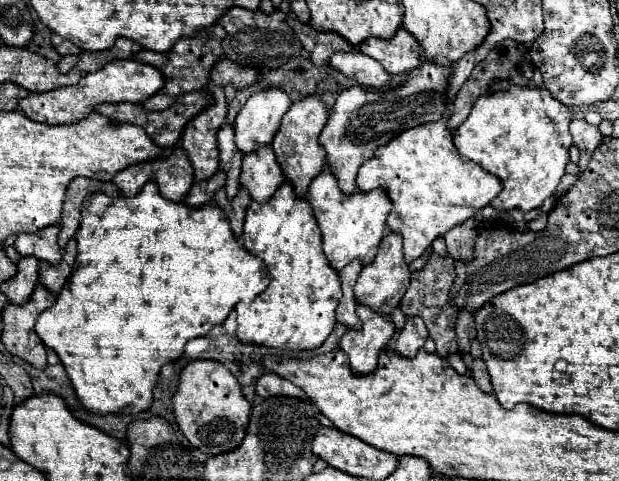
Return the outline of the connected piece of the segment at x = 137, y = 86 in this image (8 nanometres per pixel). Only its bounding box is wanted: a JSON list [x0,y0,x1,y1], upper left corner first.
[20,59,164,125]

